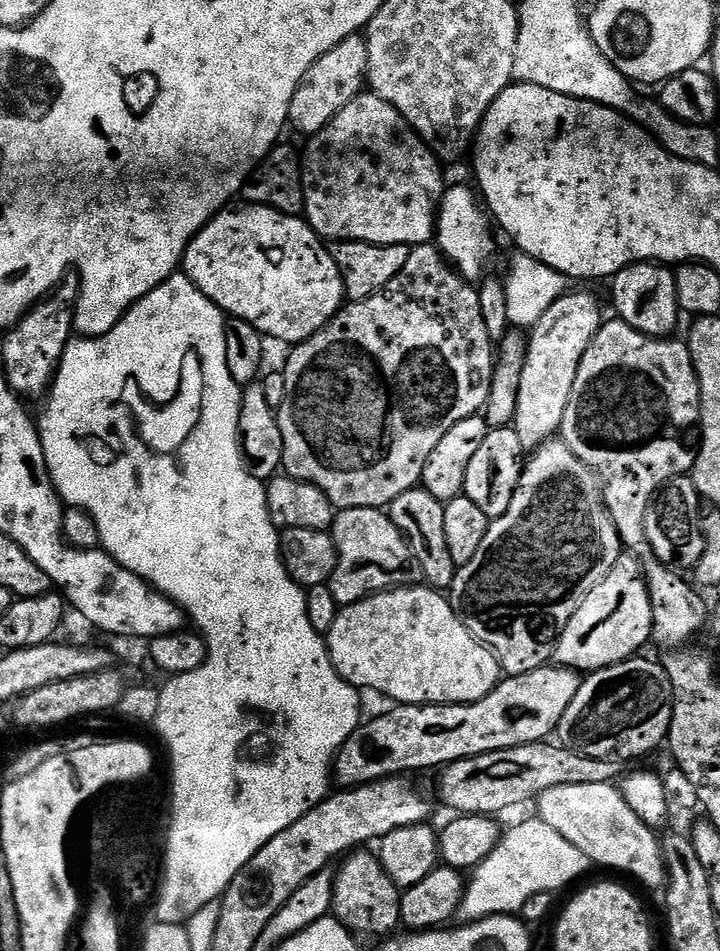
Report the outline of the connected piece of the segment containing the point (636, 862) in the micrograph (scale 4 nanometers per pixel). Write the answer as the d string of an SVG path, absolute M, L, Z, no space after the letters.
M615 783L554 786L538 797L534 807L540 811L537 812L539 820L558 830L566 842L578 846L578 850L582 850L593 865L601 864L604 868L629 872L648 888L665 887L668 870L664 867L661 837L646 822L642 822L634 810L630 810Z

